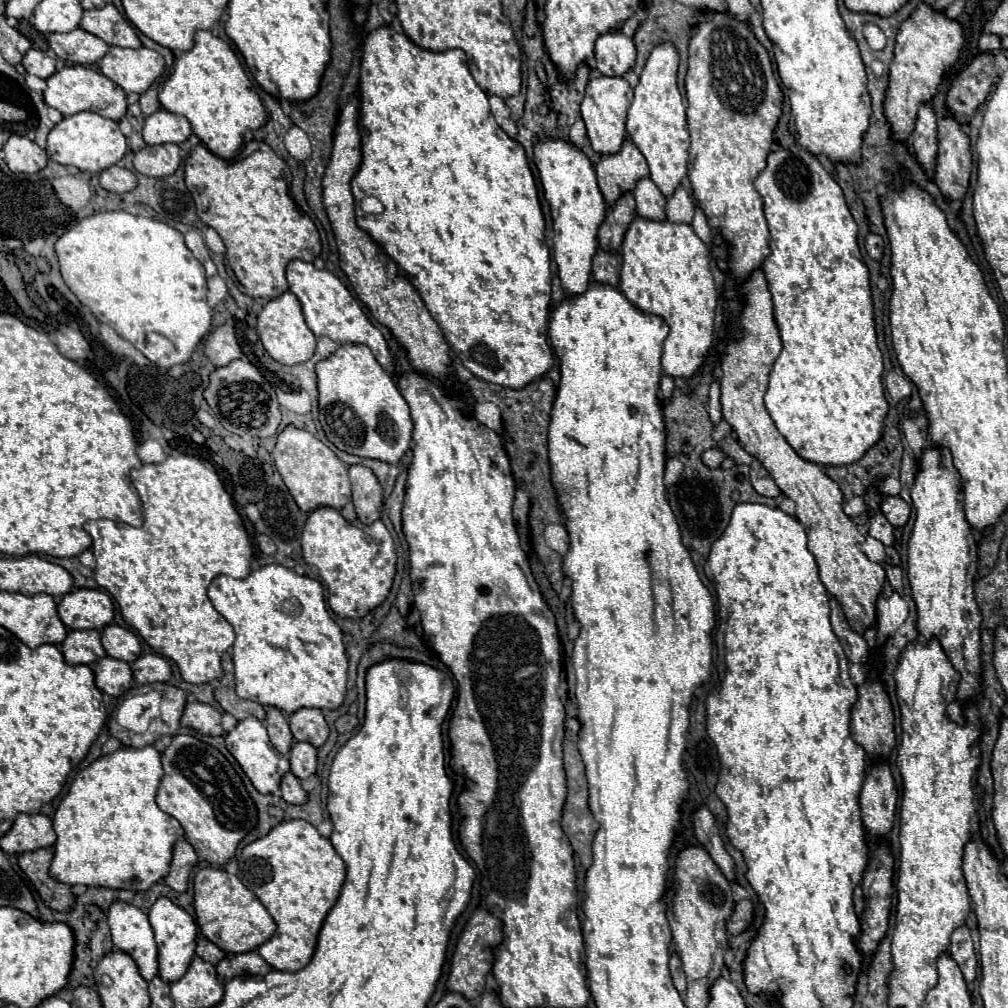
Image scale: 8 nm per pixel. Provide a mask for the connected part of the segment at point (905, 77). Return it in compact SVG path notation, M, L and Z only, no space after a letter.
M919 4L915 12L899 26L895 58L889 68L889 88L883 104L895 138L907 138L911 134L917 108L935 96L943 74L959 60L963 44L965 38L961 24L947 18L943 12L933 10L929 4Z

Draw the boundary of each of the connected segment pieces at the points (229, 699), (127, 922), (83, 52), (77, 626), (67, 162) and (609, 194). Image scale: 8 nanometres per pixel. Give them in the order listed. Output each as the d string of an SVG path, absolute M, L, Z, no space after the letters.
M223 654L223 678L219 680L219 688L215 690L215 700L221 704L221 708L229 714L233 714L237 720L245 720L249 716L257 716L259 720L265 718L265 710L259 702L243 700L235 694L235 674L233 674L233 660L229 654Z
M113 902L107 914L113 944L127 952L139 966L141 976L149 982L157 976L157 944L147 914L127 902Z
M81 28L67 34L49 34L47 40L57 58L83 66L101 60L109 50L109 46L101 38Z
M73 590L57 606L59 618L73 630L103 630L113 622L113 600L101 590Z
M79 112L63 118L47 136L47 154L63 166L77 166L83 172L101 172L117 164L127 150L125 136L115 120L103 118L95 112Z
M627 138L623 140L619 152L603 154L599 164L595 166L601 194L607 204L613 206L617 196L635 188L637 180L649 174L649 166L639 148Z

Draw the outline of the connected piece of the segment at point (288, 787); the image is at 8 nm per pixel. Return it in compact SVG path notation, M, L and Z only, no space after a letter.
M287 772L281 780L281 798L289 804L305 804L307 802L307 792L303 790L301 780L293 772Z

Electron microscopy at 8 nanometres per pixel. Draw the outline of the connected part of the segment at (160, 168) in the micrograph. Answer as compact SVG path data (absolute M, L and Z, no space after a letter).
M159 144L159 146L145 146L143 150L139 150L135 154L135 170L145 174L145 176L169 176L173 174L179 164L181 164L181 156L179 156L179 146L177 144Z

